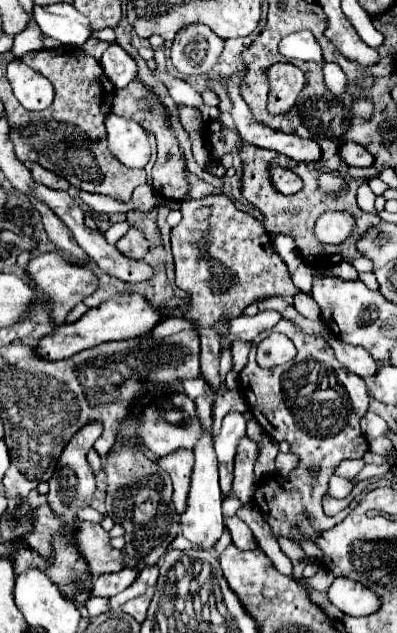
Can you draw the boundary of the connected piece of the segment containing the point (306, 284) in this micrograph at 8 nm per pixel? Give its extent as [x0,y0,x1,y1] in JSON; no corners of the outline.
[293,262,313,296]

